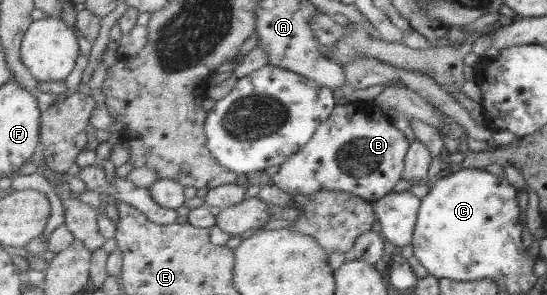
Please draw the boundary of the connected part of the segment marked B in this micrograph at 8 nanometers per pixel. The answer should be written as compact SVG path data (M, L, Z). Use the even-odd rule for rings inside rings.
M374 102L338 104L303 151L281 165L273 181L292 196L342 191L376 203L404 179L411 145L408 135Z

